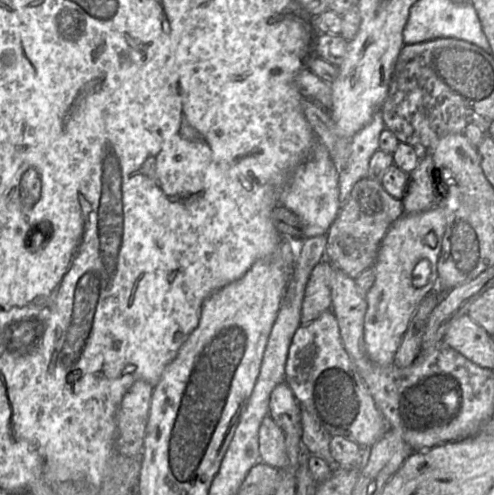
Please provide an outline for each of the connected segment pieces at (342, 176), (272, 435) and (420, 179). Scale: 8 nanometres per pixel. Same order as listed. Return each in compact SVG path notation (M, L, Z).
M378 110L372 120L353 136L351 154L345 168L339 172L340 207L354 184L368 176L371 157L379 149L379 137L385 128L382 111Z
M269 415L262 420L258 437L260 462L276 469L285 467L288 464L285 433Z
M420 151L418 165L409 174L409 182L402 204L404 214L418 213L437 204L435 168L427 151Z

